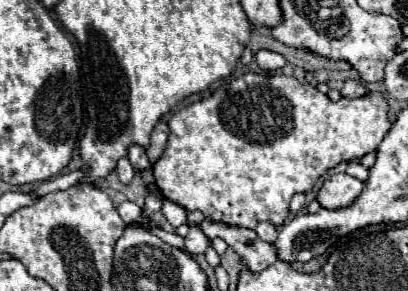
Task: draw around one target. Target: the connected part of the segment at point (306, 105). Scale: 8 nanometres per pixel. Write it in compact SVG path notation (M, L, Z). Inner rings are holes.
M245 73L223 83L211 97L197 101L171 117L167 149L153 165L155 185L165 199L187 211L197 209L211 221L247 229L255 229L261 221L281 225L289 215L289 201L295 193L311 191L317 179L341 161L361 159L363 155L377 151L381 139L391 129L387 111L387 99L377 91L357 99L341 97L339 101L331 101L327 95L319 93L317 87L299 83L295 77Z

